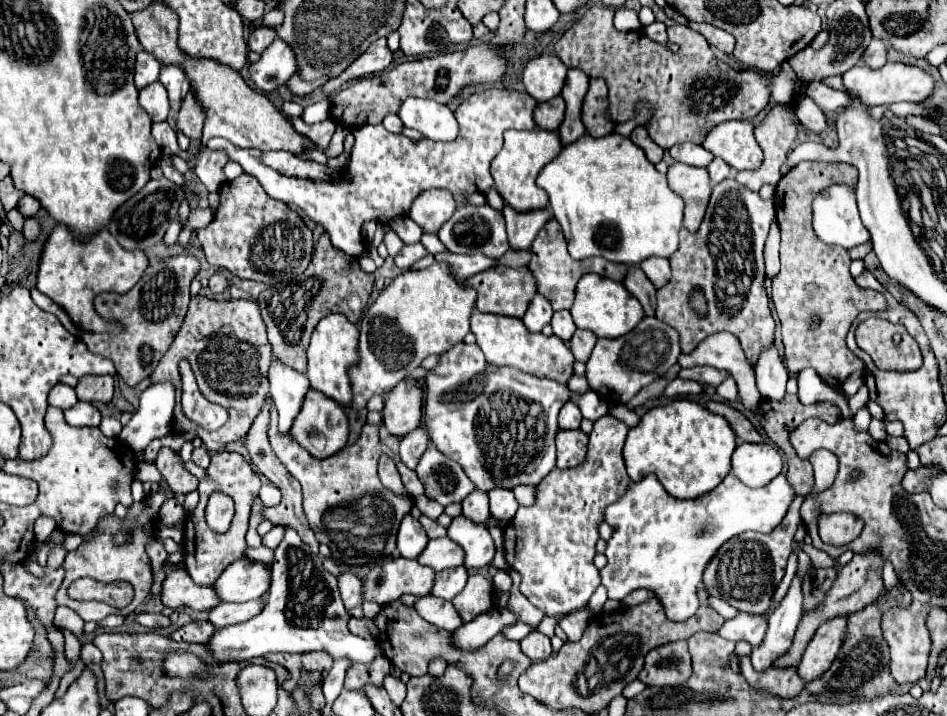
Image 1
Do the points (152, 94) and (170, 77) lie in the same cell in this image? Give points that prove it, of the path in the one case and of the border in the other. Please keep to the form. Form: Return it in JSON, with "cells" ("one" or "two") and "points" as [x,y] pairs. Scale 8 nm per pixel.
{"cells":"two","points":[[158,80],[164,85],[164,88],[167,89],[168,100],[170,103],[170,112]]}

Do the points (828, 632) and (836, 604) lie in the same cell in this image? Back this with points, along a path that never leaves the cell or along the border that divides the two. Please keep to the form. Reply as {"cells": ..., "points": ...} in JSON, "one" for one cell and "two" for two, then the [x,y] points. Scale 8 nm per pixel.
{"cells":"two","points":[[797,668],[815,631],[825,621],[835,617],[847,616]]}

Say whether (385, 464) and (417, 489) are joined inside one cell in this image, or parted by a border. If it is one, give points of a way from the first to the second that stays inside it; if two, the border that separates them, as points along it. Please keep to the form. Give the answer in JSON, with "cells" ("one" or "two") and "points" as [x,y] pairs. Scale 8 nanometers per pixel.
{"cells":"two","points":[[396,461],[397,471],[399,471],[399,473],[401,474],[401,479],[403,480],[403,485],[405,485],[405,489],[407,489],[408,496]]}

